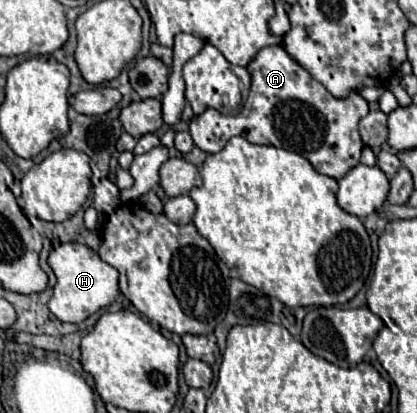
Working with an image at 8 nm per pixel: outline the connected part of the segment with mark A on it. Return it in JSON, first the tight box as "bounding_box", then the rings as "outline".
{"bounding_box":[189,45,369,179],"outline":[[[281,45],[263,47],[255,59],[247,65],[251,73],[251,93],[239,115],[219,115],[215,109],[207,109],[189,123],[191,137],[205,153],[217,153],[225,143],[241,135],[249,143],[273,145],[303,155],[321,175],[343,179],[343,175],[359,165],[363,141],[359,137],[359,121],[369,113],[367,101],[359,93],[351,93],[347,99],[335,99],[319,81],[311,79],[303,67],[299,67]]]}

